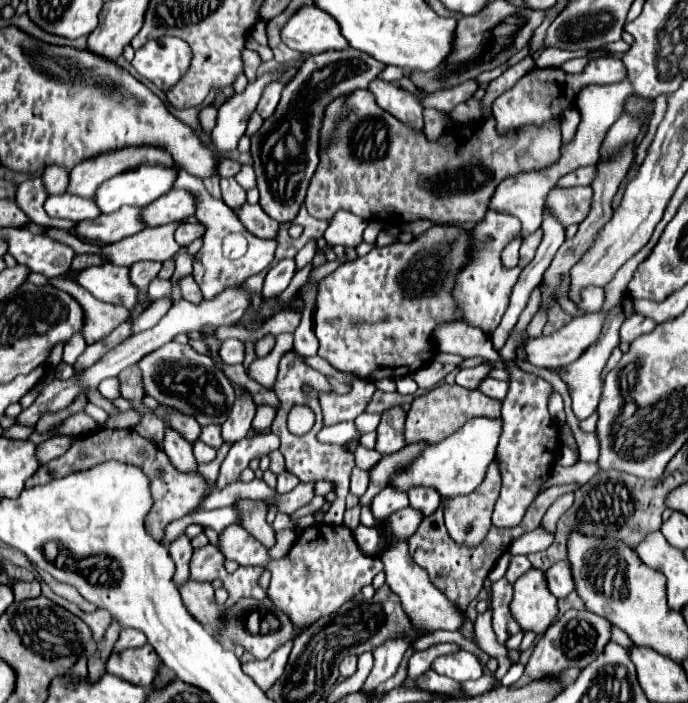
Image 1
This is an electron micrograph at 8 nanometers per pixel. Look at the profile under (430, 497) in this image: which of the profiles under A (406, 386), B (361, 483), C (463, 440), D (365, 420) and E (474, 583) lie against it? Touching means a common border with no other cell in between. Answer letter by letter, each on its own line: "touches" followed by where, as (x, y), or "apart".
A: apart
B: apart
C: touches (428, 487)
D: apart
E: touches (434, 510)

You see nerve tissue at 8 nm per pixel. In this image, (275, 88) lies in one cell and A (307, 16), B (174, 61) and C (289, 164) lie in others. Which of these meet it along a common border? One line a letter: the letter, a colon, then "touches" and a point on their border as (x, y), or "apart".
A: apart
B: apart
C: touches (277, 103)

